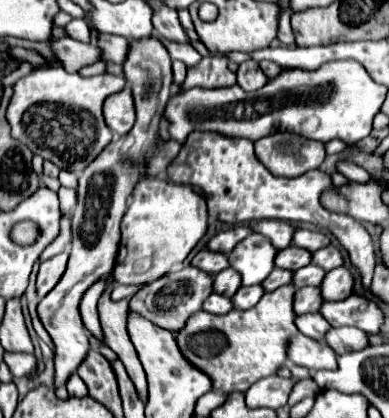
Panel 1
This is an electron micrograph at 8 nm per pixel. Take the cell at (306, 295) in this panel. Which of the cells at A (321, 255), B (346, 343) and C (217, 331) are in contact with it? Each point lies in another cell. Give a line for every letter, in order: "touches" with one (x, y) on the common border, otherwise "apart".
A: apart
B: apart
C: touches (292, 304)

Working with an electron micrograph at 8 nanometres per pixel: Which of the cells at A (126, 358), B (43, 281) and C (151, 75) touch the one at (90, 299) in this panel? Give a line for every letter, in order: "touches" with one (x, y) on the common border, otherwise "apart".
A: touches (98, 315)
B: apart
C: touches (79, 305)

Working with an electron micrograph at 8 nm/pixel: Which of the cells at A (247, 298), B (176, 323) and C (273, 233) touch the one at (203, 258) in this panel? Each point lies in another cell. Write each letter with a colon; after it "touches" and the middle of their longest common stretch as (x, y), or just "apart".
A: apart
B: touches (201, 270)
C: apart

